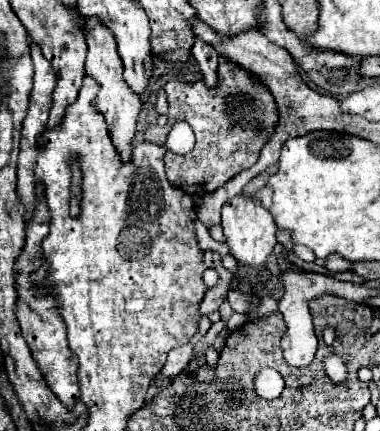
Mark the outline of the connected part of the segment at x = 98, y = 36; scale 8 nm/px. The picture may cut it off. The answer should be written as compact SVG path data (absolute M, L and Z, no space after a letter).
M94 16L86 18L86 26L84 26L84 36L88 40L88 56L86 56L86 74L92 76L98 84L100 84L100 92L94 100L94 106L104 114L106 118L106 124L108 124L108 130L110 130L110 136L114 140L114 146L118 148L120 156L124 162L130 160L130 146L132 146L132 138L136 134L136 118L138 118L138 112L142 108L142 102L140 102L140 96L130 90L130 86L126 84L124 76L122 76L122 60L118 56L118 50L116 50L116 40L114 40L114 34L102 26L102 22Z

